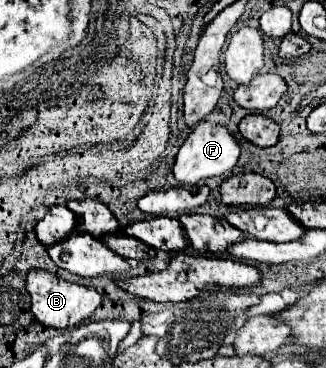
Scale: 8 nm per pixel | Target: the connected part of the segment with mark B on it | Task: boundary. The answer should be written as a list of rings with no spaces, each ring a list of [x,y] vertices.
[[[36,269],[36,271],[28,273],[26,289],[28,289],[30,297],[32,297],[32,313],[34,313],[34,317],[42,325],[54,327],[54,329],[72,329],[72,327],[80,325],[102,303],[100,293],[96,293],[94,289],[82,287],[82,285],[76,285],[76,283],[68,283],[64,279],[54,277],[52,273],[48,273],[44,269]]]

